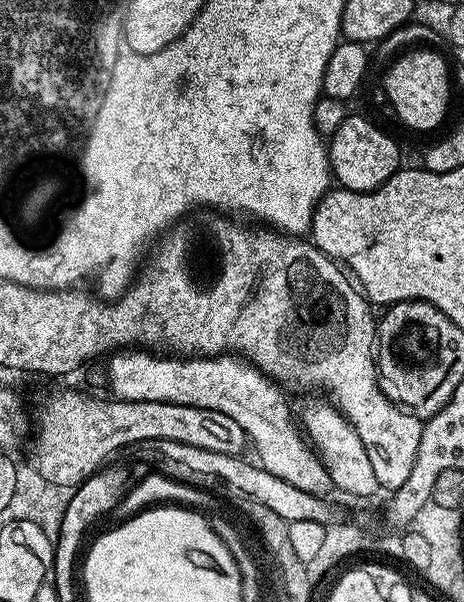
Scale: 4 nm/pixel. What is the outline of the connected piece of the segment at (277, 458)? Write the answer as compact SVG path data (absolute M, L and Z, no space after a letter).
M120 350L111 357L112 361L106 365L106 384L107 387L112 387L111 395L117 400L141 400L142 402L174 402L182 406L198 406L202 410L218 410L222 414L227 414L230 418L234 418L234 422L238 422L238 426L242 426L244 433L248 435L251 447L256 447L258 463L260 467L264 468L270 474L274 474L274 478L282 478L282 482L290 482L290 486L298 486L298 490L306 490L307 492L314 492L317 494L324 494L329 491L330 481L328 472L324 469L324 464L320 461L320 457L316 455L311 443L306 439L305 433L298 427L297 417L292 416L292 408L284 401L284 396L281 385L273 382L269 377L265 376L258 368L251 366L246 360L237 358L232 354L225 354L222 356L213 356L211 358L177 358L172 354L164 354L168 356L151 356L151 351L148 350Z

